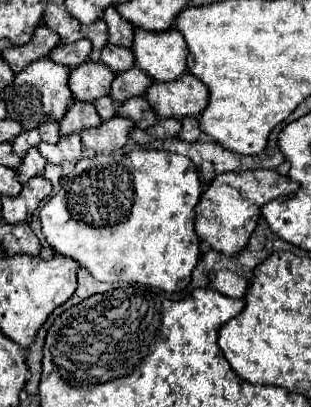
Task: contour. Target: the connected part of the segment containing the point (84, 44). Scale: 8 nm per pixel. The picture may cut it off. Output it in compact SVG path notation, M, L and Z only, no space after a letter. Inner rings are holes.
M77 40L71 44L57 44L47 58L51 58L57 64L65 64L69 68L75 68L83 62L89 60L89 52L91 52L91 42L87 40Z

